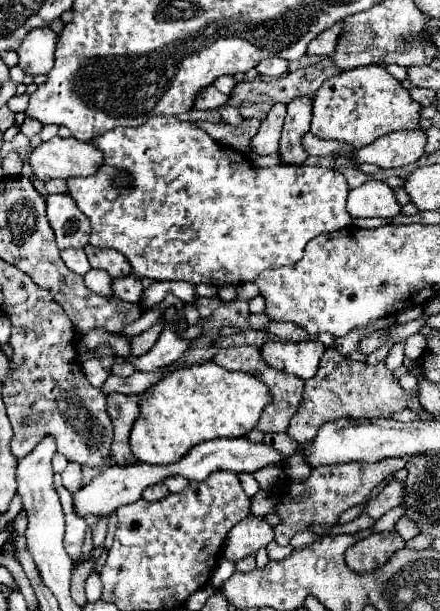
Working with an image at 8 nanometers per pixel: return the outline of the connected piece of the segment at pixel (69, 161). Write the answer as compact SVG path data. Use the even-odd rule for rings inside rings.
M55 136L47 142L41 142L29 152L27 158L37 180L51 178L71 178L71 176L89 176L97 166L101 166L101 154L93 150L87 142L75 138Z

